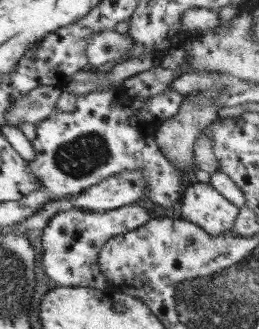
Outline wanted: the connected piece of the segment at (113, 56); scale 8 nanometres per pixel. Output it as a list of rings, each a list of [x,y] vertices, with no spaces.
[[[113,29],[96,32],[88,36],[86,42],[87,64],[97,68],[109,63],[123,62],[123,56],[129,51],[130,44],[126,34],[119,34]]]

